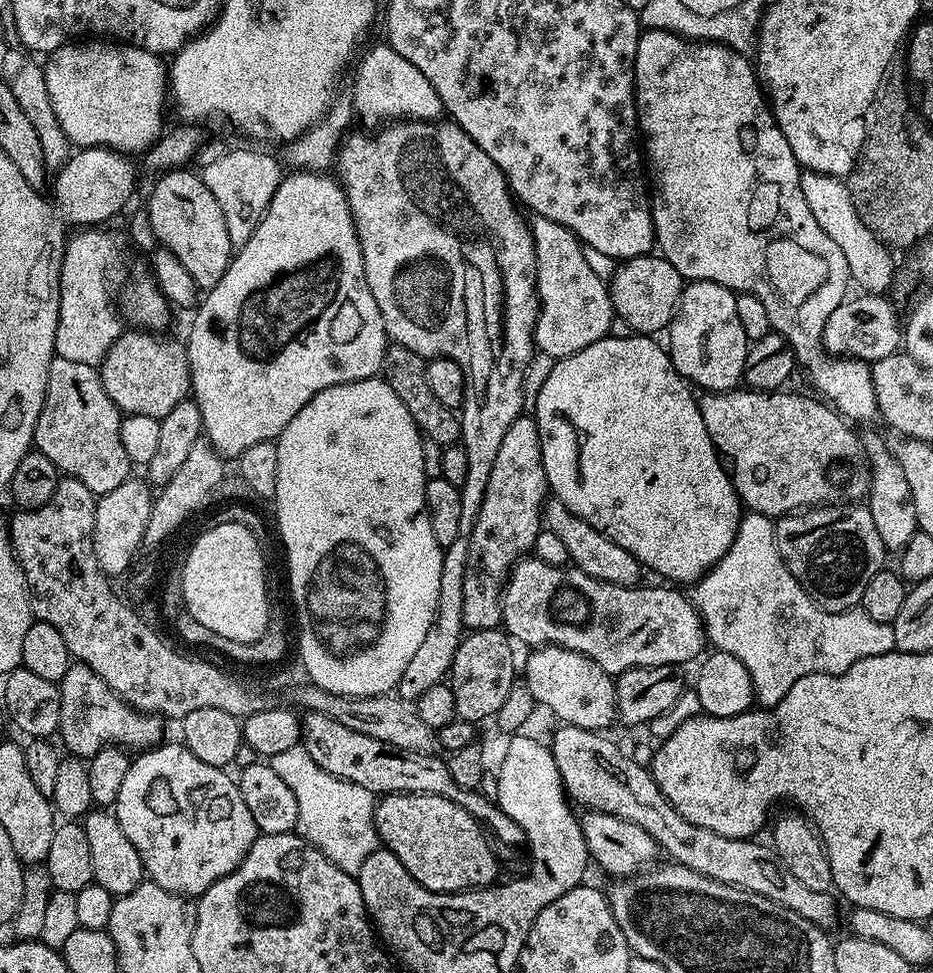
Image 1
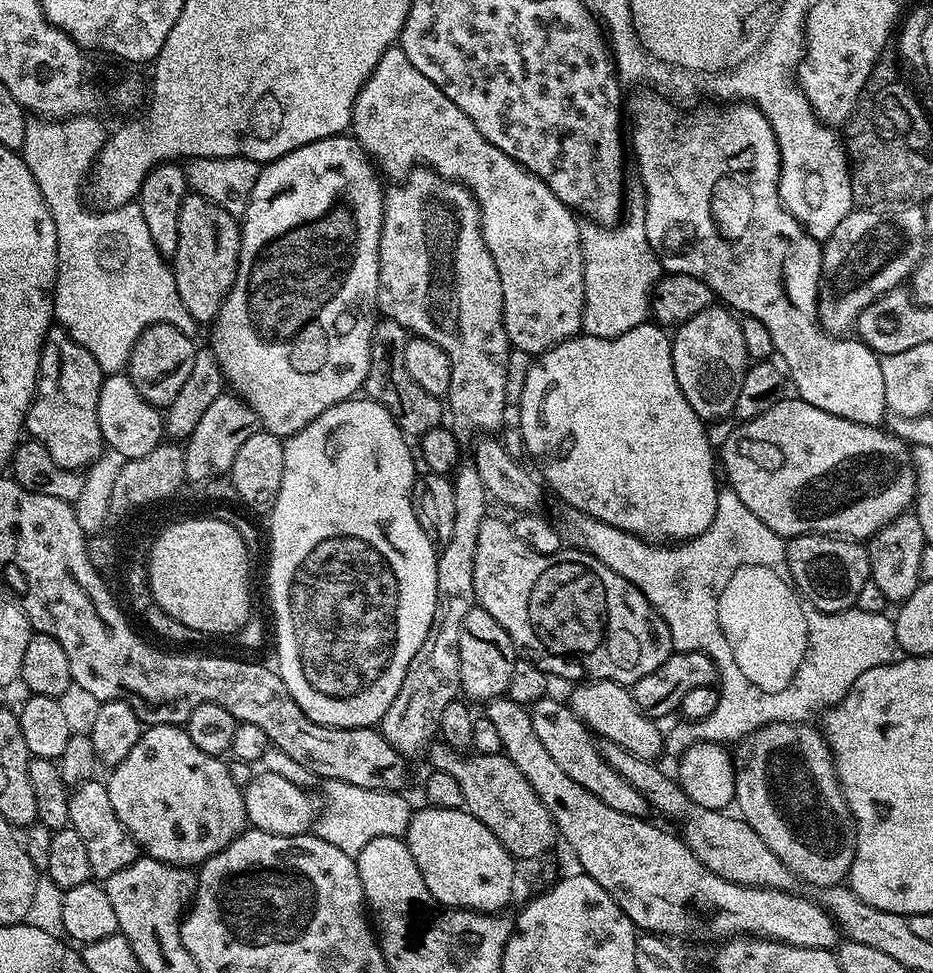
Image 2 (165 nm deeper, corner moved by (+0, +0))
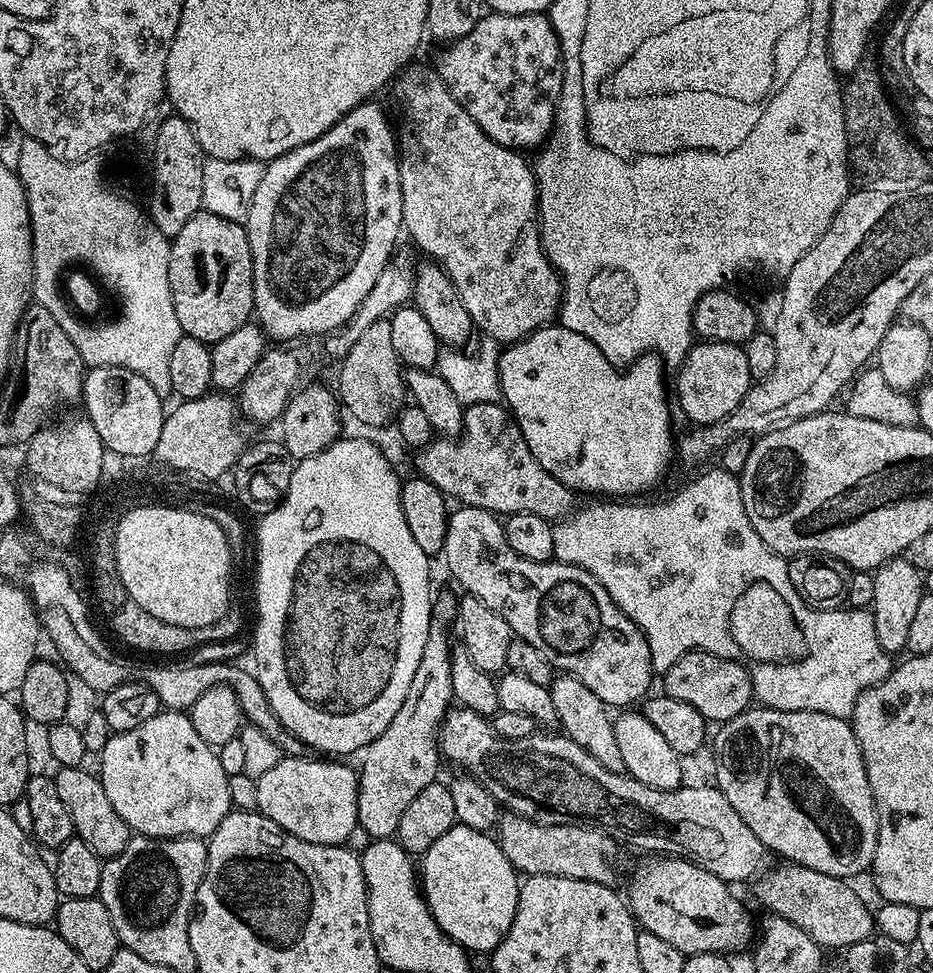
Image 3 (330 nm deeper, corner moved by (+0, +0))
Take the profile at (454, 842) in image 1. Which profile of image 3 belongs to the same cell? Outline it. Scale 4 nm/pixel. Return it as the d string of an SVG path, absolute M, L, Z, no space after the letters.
M457 822L424 852L422 863L424 901L438 926L469 953L493 952L514 922L522 883L499 843L489 833Z

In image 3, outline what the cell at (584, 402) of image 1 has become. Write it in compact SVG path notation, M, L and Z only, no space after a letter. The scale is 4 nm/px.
M549 326L549 327L546 327L546 328L539 328L539 330L537 330L537 332L531 332L531 334L530 334L530 335L529 335L529 336L528 336L528 339L526 339L526 340L518 340L518 341L516 341L516 343L514 343L514 344L509 344L509 345L507 345L507 347L505 347L505 348L504 348L504 349L503 349L503 351L501 351L501 354L500 354L500 361L499 361L499 374L500 374L500 380L501 380L501 390L502 390L502 392L503 392L503 397L502 397L502 400L503 400L503 403L504 403L504 404L505 404L505 405L507 405L507 407L508 407L508 408L509 408L509 409L510 409L510 411L511 411L511 414L512 414L512 417L513 417L513 418L514 418L514 419L515 419L515 420L516 420L516 425L518 425L518 426L519 426L519 428L520 428L520 429L521 429L521 430L522 430L522 438L526 438L526 446L530 446L530 454L534 454L534 458L538 458L538 462L539 462L539 463L540 463L540 465L541 465L541 466L542 466L542 470L546 470L546 471L547 471L547 472L549 472L549 473L550 473L550 474L554 474L554 478L558 478L558 482L562 482L562 483L563 483L563 484L565 484L565 485L566 485L566 487L567 487L567 488L570 488L570 489L572 489L572 491L573 491L573 493L576 493L576 494L580 494L580 492L597 492L597 494L598 494L598 495L600 495L600 496L597 496L597 497L600 497L600 498L640 498L640 497L643 497L643 496L640 496L640 495L642 495L642 494L643 494L643 492L648 492L648 491L650 491L650 490L651 490L651 488L656 488L656 487L658 487L658 486L659 486L659 484L660 484L660 483L662 483L662 482L663 482L663 480L664 480L664 475L666 475L666 474L667 474L667 472L668 472L668 467L670 467L670 466L671 466L671 464L672 464L672 456L673 456L673 460L674 460L674 436L673 436L673 440L672 440L672 416L671 416L671 414L670 414L670 413L668 413L668 394L669 394L669 398L670 398L670 392L669 392L669 389L668 389L668 392L667 392L667 390L666 390L666 389L664 389L664 372L665 372L665 373L666 373L666 365L665 365L665 363L664 363L664 361L663 361L663 360L661 360L661 359L660 359L660 357L659 357L659 356L657 356L657 355L655 355L655 354L645 354L645 355L643 355L643 356L640 356L640 357L638 357L638 359L637 359L637 360L636 360L636 361L634 361L634 363L632 363L632 364L629 364L629 365L627 365L627 367L625 367L625 368L624 368L624 369L623 369L623 370L621 370L621 369L620 369L620 368L619 368L619 367L617 367L617 365L614 365L614 364L612 364L612 363L610 363L610 362L609 362L609 360L608 360L608 359L607 359L607 358L606 358L606 354L602 354L602 350L598 350L598 346L594 346L594 342L590 342L590 338L586 338L586 337L585 337L585 336L583 336L583 335L582 335L582 334L574 334L574 330L570 330L570 329L569 329L569 328L566 328L566 327L563 327L563 326Z

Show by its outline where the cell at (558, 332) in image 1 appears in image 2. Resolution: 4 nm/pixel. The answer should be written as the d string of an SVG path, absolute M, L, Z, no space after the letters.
M399 46L388 48L362 86L354 102L350 132L364 147L373 165L385 177L389 176L389 181L399 182L413 168L423 166L471 191L480 207L480 229L486 250L490 250L490 258L494 258L494 266L500 275L504 329L512 348L524 350L535 358L563 340L581 335L584 326L584 255L577 213L565 206L546 182L514 162L514 158L502 154L498 146L486 142L486 138L478 134L478 126L474 126L474 122L470 122L470 118L466 118L466 114L462 114L462 110L458 110L430 78L426 78L426 74L419 73L411 65Z

